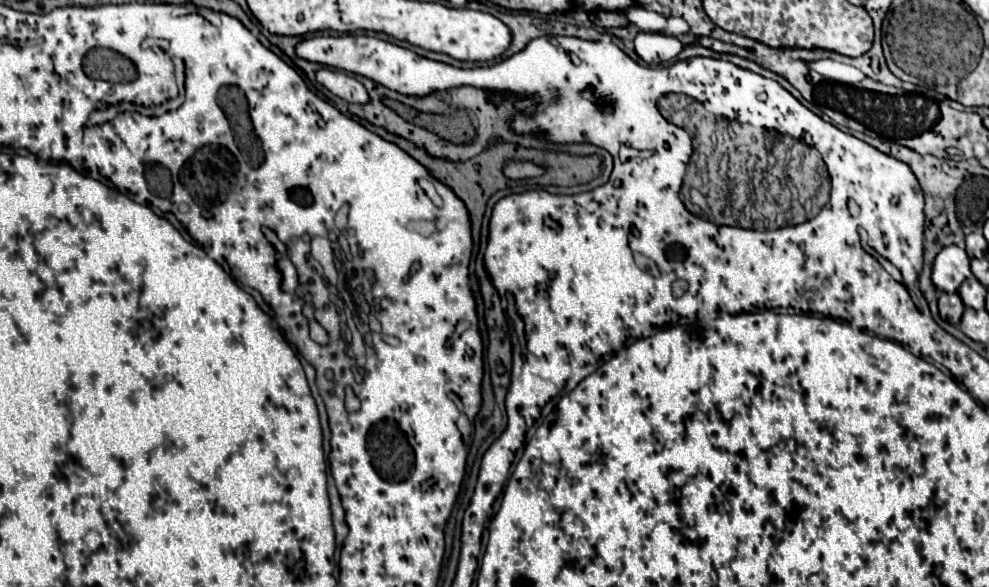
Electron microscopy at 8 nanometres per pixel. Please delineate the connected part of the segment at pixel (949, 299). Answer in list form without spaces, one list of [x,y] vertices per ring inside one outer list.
[[[940,294],[938,310],[946,322],[950,322],[952,326],[958,326],[962,312],[964,312],[964,304],[962,304],[958,294]]]

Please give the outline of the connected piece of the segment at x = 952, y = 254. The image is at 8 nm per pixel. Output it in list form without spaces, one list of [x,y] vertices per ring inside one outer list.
[[[944,246],[932,264],[932,284],[942,292],[956,292],[970,276],[970,258],[964,248]]]

